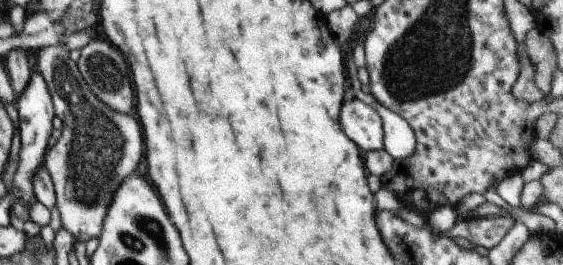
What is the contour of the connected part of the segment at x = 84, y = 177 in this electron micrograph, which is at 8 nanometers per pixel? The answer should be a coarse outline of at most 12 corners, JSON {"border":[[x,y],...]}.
{"border":[[64,46],[37,71],[62,135],[43,166],[61,227],[100,236],[144,140],[102,104]]}

